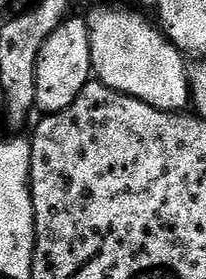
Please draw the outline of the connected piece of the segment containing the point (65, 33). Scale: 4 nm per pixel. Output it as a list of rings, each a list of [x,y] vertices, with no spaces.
[[[70,16],[53,32],[51,39],[43,43],[43,51],[37,64],[36,108],[42,109],[40,112],[48,115],[71,107],[71,103],[79,99],[83,87],[89,84],[92,71],[91,39],[86,18]]]

